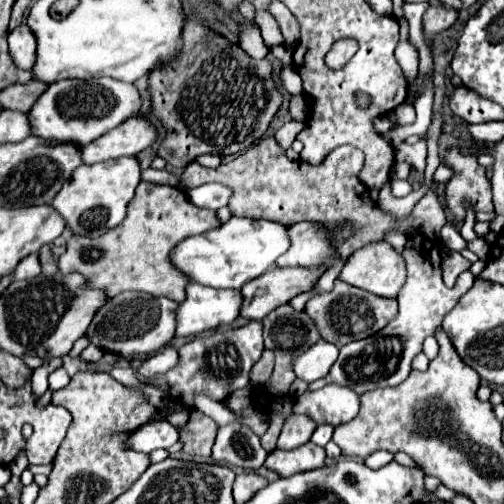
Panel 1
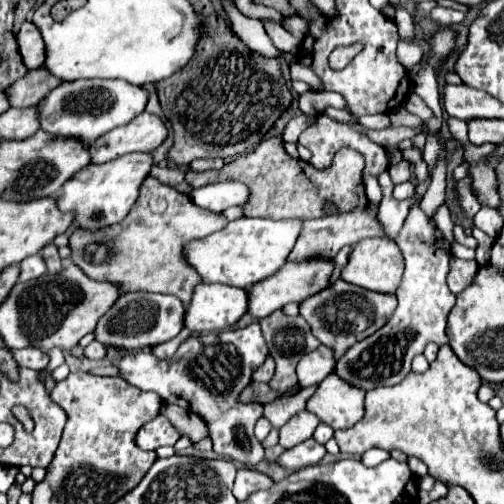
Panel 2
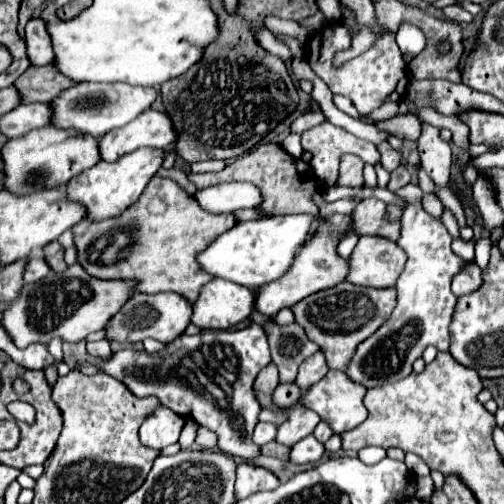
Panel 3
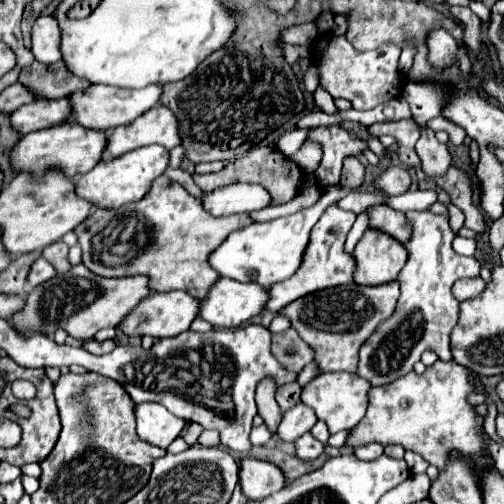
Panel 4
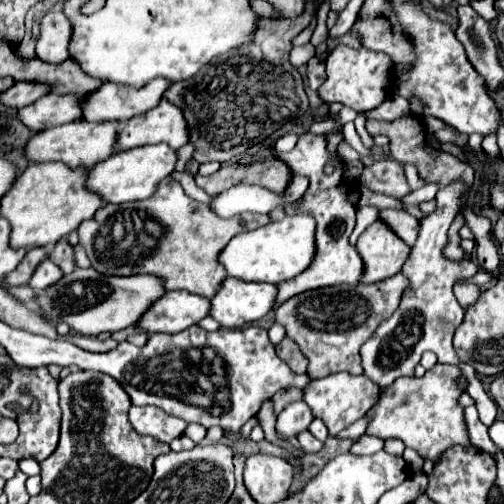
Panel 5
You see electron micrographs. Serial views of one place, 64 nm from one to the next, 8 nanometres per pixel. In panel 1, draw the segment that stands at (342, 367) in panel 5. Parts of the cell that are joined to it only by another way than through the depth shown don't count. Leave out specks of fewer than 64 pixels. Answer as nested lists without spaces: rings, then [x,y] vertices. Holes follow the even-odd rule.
[[[338,278],[332,292],[318,294],[318,296],[314,296],[314,298],[308,300],[306,312],[316,322],[322,338],[326,338],[328,342],[332,342],[338,348],[342,348],[348,342],[362,340],[366,336],[372,336],[378,330],[382,330],[390,320],[396,318],[398,302],[374,296],[370,292],[364,292],[364,290],[354,288],[354,286],[350,286],[350,284],[346,284],[346,282],[342,282]]]

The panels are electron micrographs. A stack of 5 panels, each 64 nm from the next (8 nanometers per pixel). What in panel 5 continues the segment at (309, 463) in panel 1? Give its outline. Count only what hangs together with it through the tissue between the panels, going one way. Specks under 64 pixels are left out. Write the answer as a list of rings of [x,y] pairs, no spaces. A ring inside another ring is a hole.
[[[300,432],[298,434],[298,442],[300,442],[300,450],[304,452],[304,454],[314,454],[314,452],[320,452],[322,450],[322,442],[320,440],[316,440],[310,432]]]

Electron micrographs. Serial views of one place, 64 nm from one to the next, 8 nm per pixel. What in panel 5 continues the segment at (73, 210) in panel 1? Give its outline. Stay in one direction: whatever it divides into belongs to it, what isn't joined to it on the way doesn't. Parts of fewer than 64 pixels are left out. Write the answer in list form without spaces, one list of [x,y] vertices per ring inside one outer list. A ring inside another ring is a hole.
[[[154,144],[154,146],[140,146],[124,152],[116,152],[104,162],[98,162],[86,178],[86,186],[90,192],[96,192],[106,204],[124,204],[144,200],[154,194],[156,184],[166,178],[176,164],[176,152],[168,144]]]

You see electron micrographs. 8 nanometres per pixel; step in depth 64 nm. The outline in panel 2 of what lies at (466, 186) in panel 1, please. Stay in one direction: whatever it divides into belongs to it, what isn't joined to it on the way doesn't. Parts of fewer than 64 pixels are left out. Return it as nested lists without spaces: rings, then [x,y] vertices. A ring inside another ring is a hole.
[[[468,142],[468,148],[464,152],[464,162],[468,162],[468,174],[466,176],[472,178],[472,192],[476,194],[476,198],[482,206],[500,204],[500,196],[496,192],[494,166],[486,166],[484,162],[480,162],[480,158],[492,150],[494,150],[494,146],[490,146],[490,144],[474,146]]]

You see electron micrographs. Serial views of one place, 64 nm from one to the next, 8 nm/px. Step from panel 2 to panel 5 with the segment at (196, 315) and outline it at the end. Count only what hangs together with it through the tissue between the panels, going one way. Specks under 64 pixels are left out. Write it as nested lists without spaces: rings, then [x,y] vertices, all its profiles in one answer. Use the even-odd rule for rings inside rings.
[[[226,278],[210,300],[210,316],[224,328],[240,328],[260,320],[274,308],[276,286]]]

